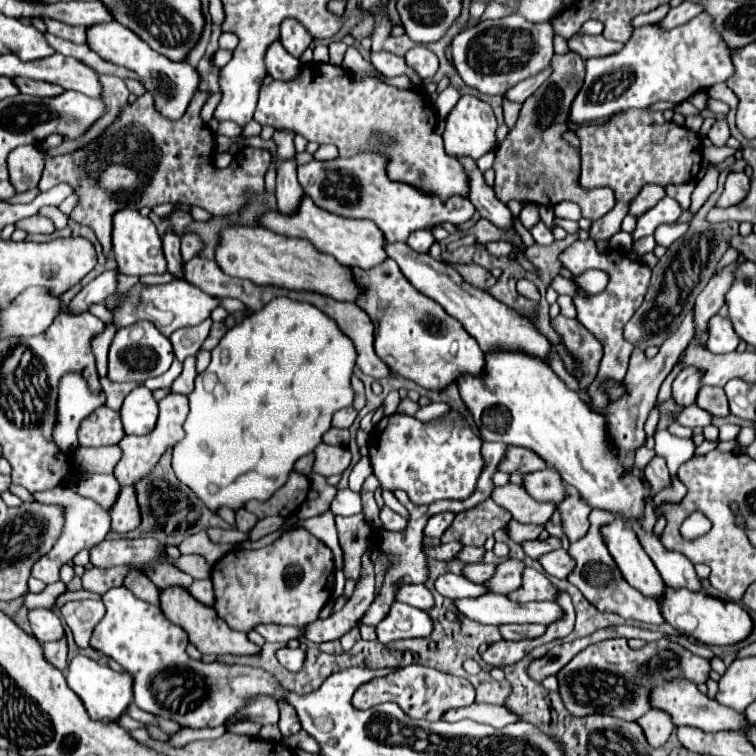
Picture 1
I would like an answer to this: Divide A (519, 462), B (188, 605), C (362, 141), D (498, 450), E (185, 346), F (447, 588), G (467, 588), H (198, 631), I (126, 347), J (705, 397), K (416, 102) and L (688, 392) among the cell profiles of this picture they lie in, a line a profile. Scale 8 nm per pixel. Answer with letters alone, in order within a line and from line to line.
A
B H
C K
D
E
F G
I
J
L

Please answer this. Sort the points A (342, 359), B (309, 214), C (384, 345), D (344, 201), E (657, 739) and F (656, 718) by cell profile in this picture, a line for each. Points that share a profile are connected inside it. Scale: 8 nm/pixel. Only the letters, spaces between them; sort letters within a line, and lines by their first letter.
A
B
C
D
E F

